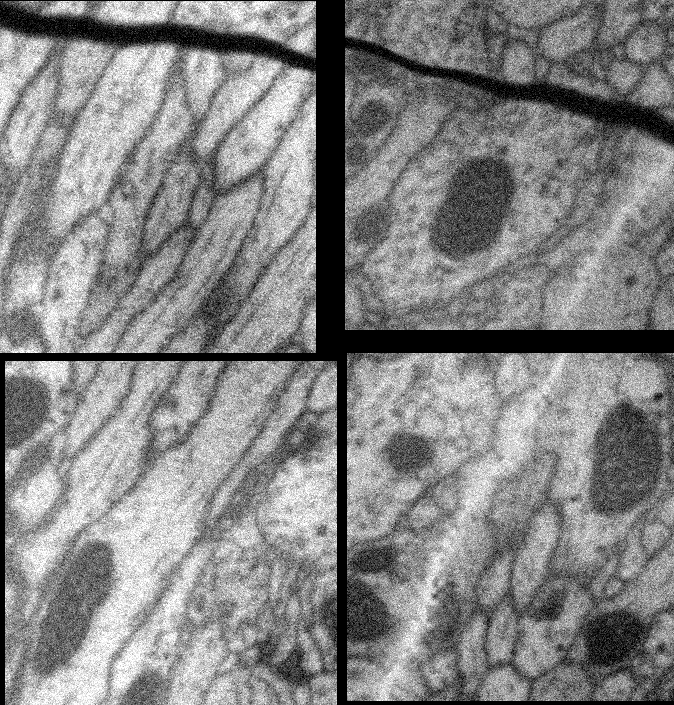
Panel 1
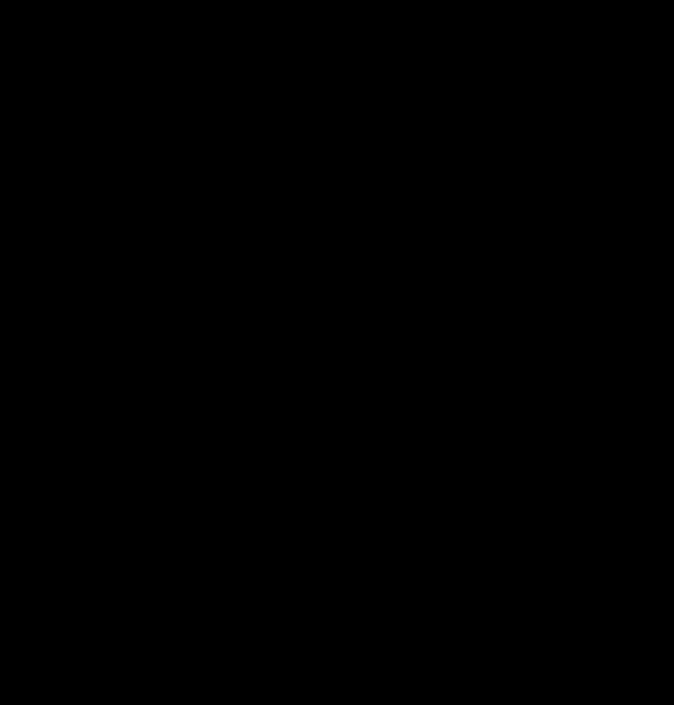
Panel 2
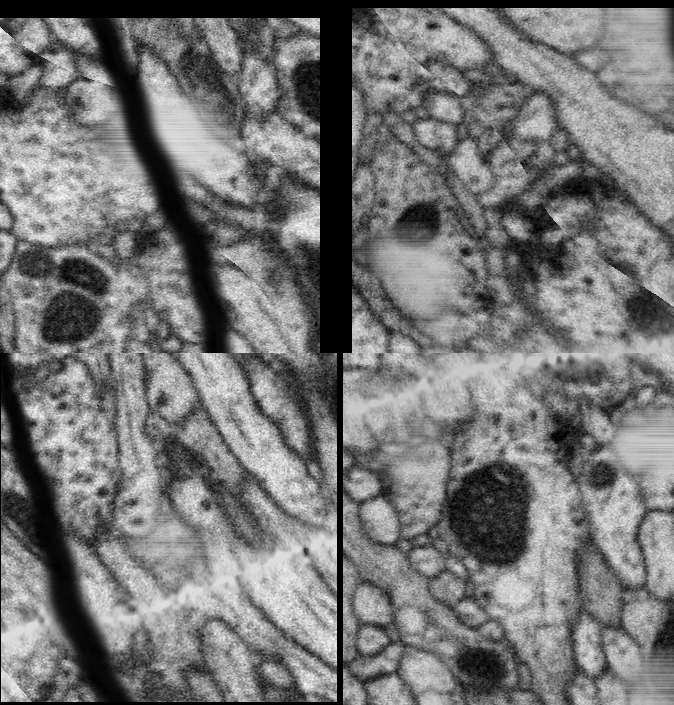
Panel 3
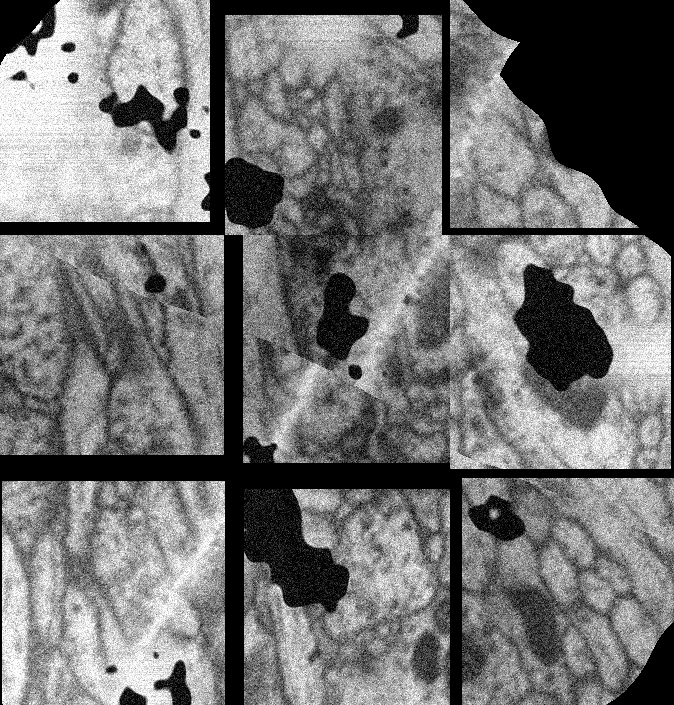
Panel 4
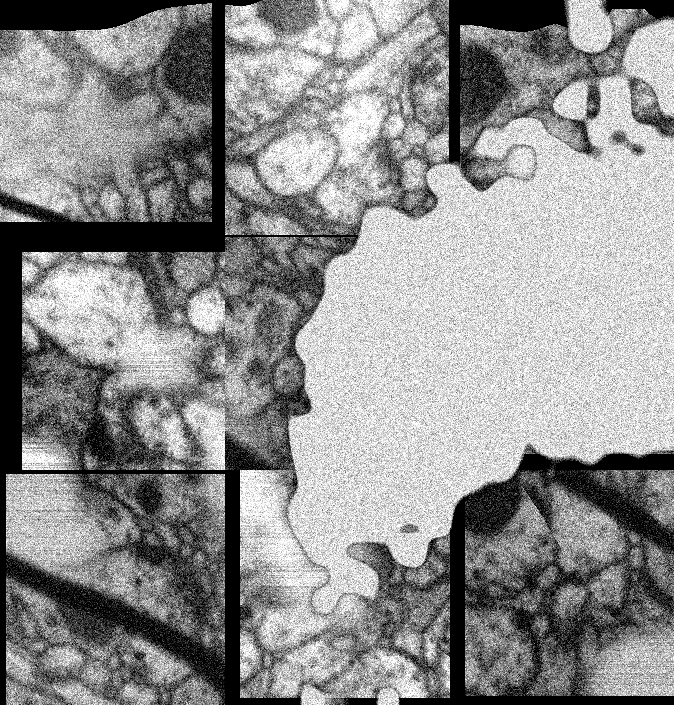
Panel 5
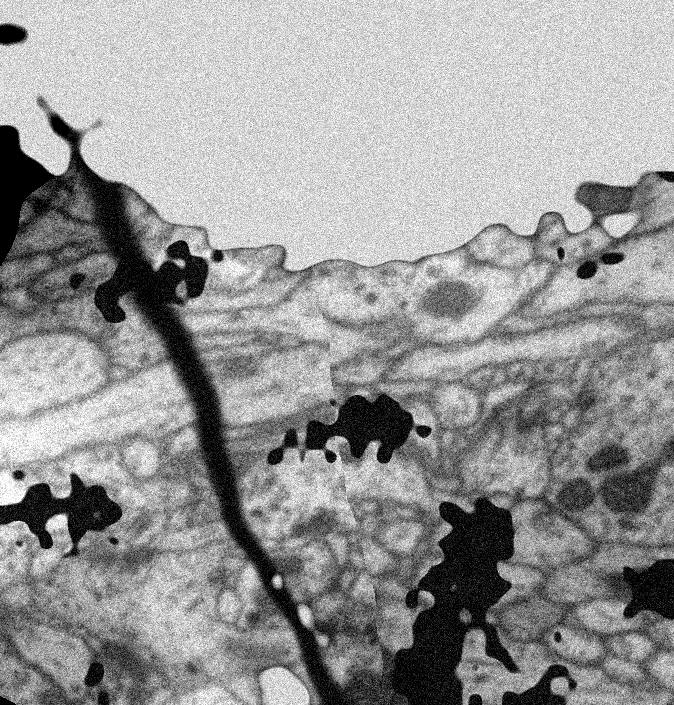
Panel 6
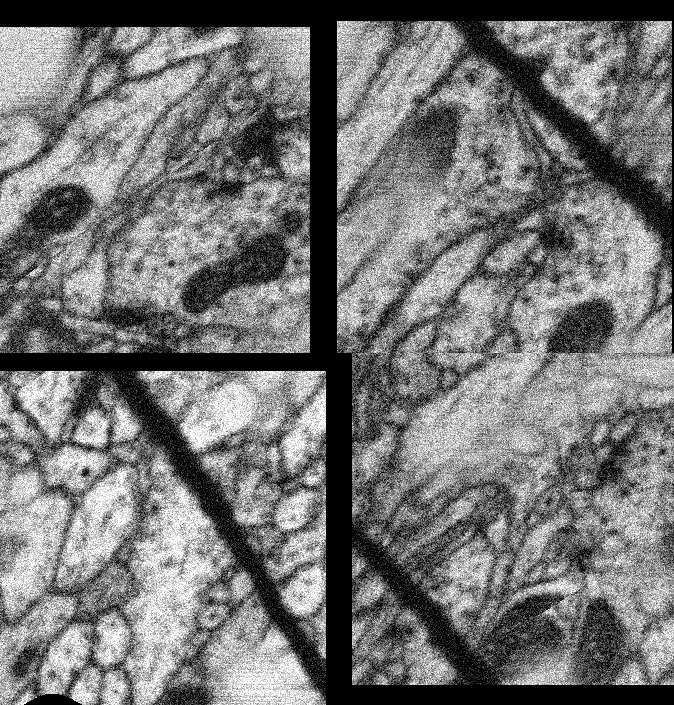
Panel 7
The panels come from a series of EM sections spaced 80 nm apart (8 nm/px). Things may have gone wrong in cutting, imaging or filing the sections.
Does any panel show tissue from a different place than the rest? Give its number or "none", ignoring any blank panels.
5

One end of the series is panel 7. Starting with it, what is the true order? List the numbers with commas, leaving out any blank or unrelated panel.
7, 6, 4, 3, 1

